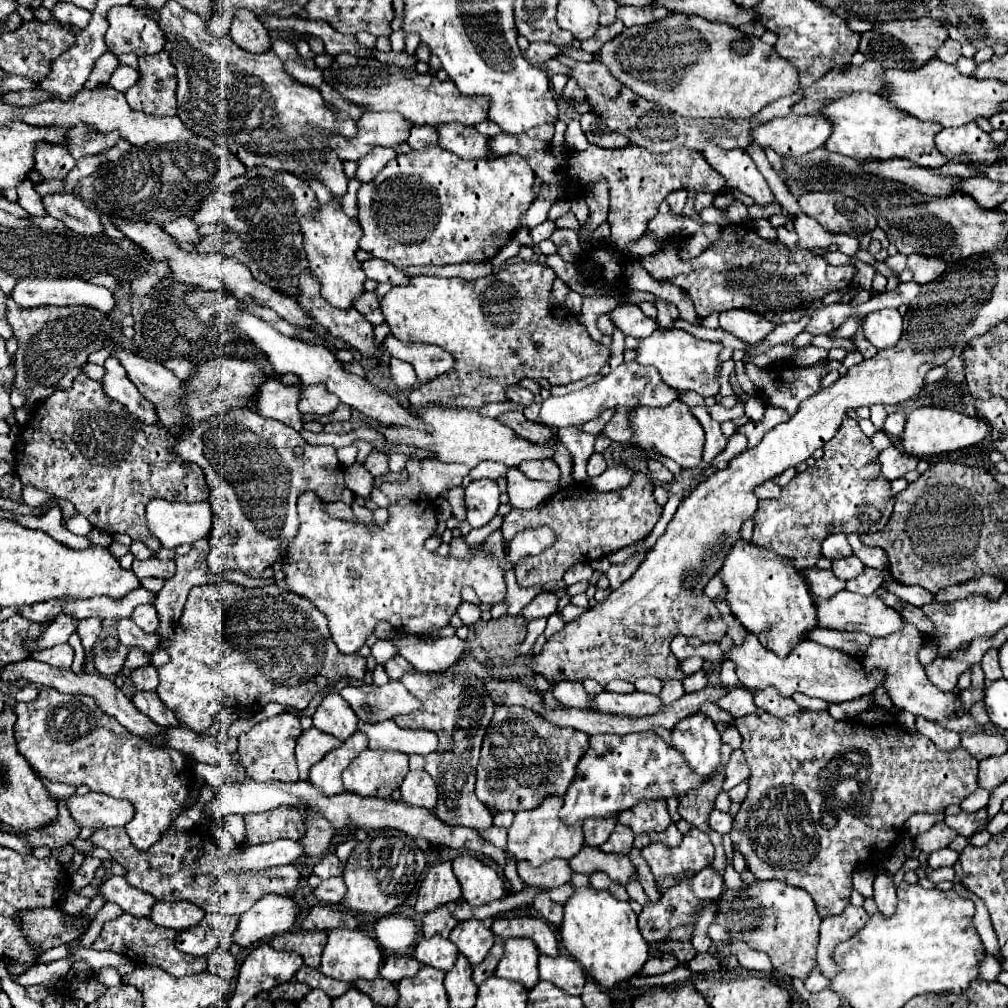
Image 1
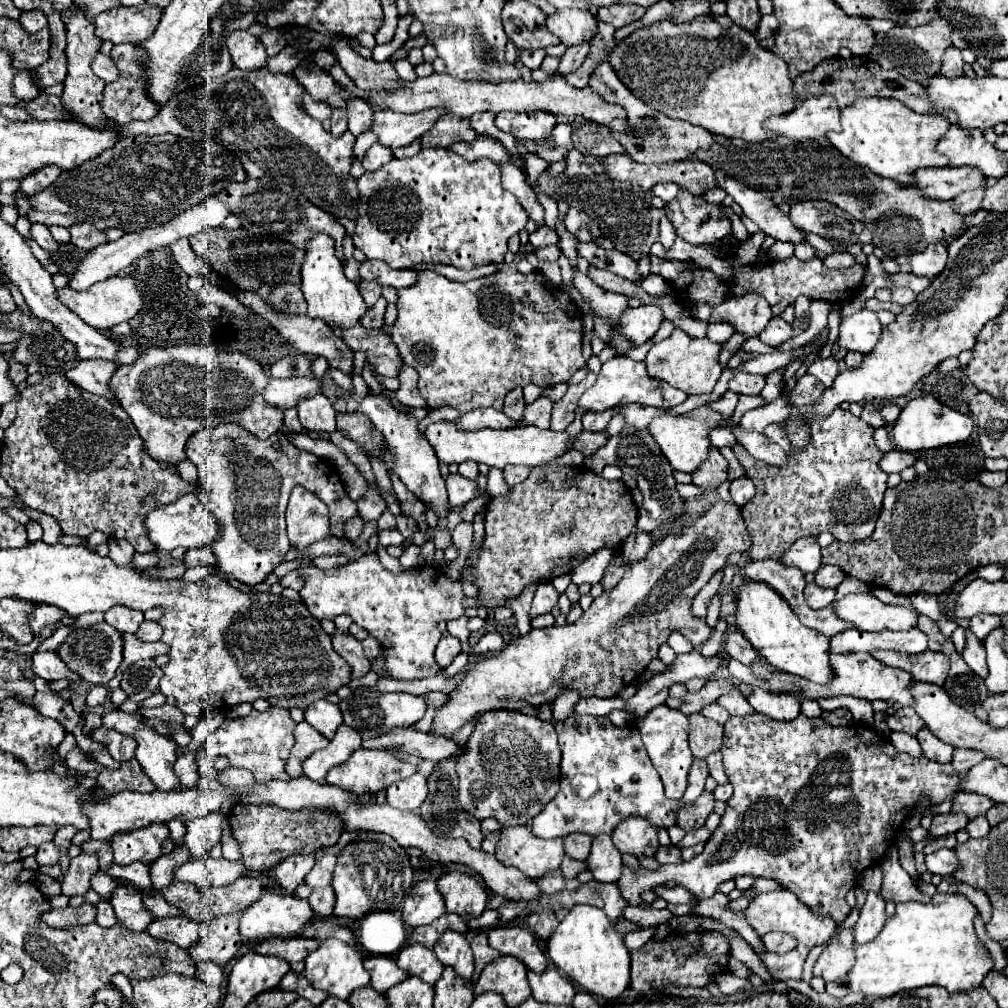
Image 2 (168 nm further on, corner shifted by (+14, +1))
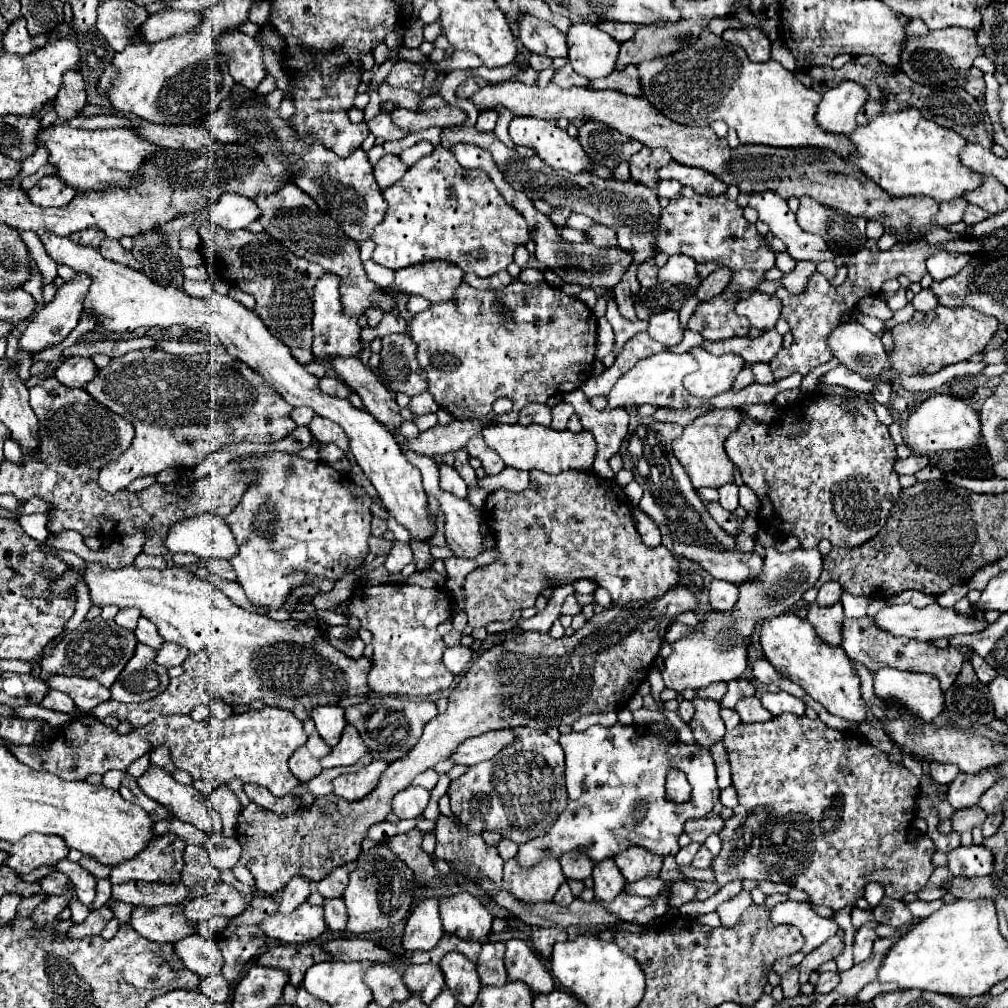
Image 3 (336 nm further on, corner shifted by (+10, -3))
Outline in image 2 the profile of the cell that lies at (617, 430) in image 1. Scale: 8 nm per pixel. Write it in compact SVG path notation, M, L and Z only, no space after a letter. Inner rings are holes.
M625 405L619 411L625 413L625 421L637 429L645 429L655 417L665 415L665 409L645 407L645 405Z

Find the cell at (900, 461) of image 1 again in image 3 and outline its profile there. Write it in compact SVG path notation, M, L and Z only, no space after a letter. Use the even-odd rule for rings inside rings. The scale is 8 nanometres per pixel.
M909 455L907 459L897 459L895 461L895 471L897 475L915 475L923 467L927 467L929 459L925 455Z

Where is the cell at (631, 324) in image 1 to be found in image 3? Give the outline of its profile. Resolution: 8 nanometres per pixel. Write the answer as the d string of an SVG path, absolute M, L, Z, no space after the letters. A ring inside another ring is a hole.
M661 311L661 313L651 315L647 333L651 339L655 339L657 343L661 343L665 347L673 347L673 345L681 343L683 331L679 327L679 313L677 311Z

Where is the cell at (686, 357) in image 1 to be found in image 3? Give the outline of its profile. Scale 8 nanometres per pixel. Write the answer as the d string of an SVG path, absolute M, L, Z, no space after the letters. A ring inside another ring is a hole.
M693 347L689 353L697 361L697 371L685 375L685 389L695 397L715 397L729 391L745 361L737 355L713 355L703 347Z

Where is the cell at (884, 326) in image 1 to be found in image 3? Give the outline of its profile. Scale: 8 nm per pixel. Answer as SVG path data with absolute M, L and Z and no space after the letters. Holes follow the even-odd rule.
M857 321L839 325L829 335L831 353L861 377L879 375L887 365L887 353L881 337Z

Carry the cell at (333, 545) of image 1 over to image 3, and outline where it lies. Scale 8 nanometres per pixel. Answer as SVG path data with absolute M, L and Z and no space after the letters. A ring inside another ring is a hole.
M365 585L357 587L353 595L339 603L347 607L345 617L355 615L361 621L361 627L373 633L373 667L369 671L369 687L381 695L411 695L411 697L427 697L431 693L443 691L453 683L453 673L443 665L441 657L447 645L443 643L441 635L437 633L437 625L451 619L453 613L453 601L447 597L447 593L439 587L425 589L419 585Z

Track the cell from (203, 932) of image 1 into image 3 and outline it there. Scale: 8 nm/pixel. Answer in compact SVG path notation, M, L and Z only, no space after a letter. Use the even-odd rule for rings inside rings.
M253 897L251 899L251 905L249 909L245 909L245 913L229 919L229 925L225 927L225 931L221 933L219 937L219 949L223 953L223 959L225 959L225 965L223 965L223 977L227 981L235 981L241 971L245 969L245 965L259 953L259 949L265 945L265 935L259 931L259 921L267 915L267 913L273 913L277 911L279 903L271 897Z

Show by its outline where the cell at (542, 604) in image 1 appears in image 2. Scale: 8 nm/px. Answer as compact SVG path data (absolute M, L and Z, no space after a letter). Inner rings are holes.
M539 583L531 605L531 617L551 613L557 601L559 601L559 591L553 587L553 583Z

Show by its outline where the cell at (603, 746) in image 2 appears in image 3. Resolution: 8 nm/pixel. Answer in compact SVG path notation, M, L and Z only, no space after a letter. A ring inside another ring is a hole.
M615 723L613 727L593 725L581 733L571 731L567 735L561 735L559 743L565 751L565 785L569 795L567 807L561 813L561 817L557 817L557 821L553 823L553 829L545 833L545 837L535 837L533 841L519 845L517 859L521 867L531 867L547 855L561 857L571 849L581 849L593 861L601 861L605 857L621 853L623 849L629 847L629 843L641 845L659 855L675 855L679 851L677 839L683 833L683 823L693 817L703 817L719 801L715 763L709 749L679 741L675 743L659 741L645 725L629 725L629 727L621 723ZM671 765L681 767L681 771L687 775L691 786L691 799L687 803L673 803L665 799L665 775Z

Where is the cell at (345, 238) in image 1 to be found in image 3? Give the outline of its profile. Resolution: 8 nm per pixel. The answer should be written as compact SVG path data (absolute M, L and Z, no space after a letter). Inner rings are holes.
M325 273L317 279L315 297L313 297L313 355L331 357L331 355L359 355L361 353L361 337L357 317L347 317L341 309L341 293L339 293L341 277Z

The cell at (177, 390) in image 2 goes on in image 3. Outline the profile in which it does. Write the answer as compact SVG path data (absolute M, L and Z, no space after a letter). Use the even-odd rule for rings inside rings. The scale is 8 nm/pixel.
M155 349L131 351L111 361L99 375L85 387L85 391L107 409L123 415L135 427L135 439L129 449L105 469L101 469L99 485L109 493L123 491L131 481L145 475L157 475L167 467L195 469L207 455L223 449L229 443L275 443L287 437L297 425L291 419L291 405L251 367L243 361L227 361L225 355L199 353L199 355L169 355Z

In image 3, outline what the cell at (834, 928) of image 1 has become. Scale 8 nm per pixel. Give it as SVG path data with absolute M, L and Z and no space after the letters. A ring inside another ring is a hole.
M827 971L819 975L819 985L817 985L817 993L829 993L833 987L837 987L839 981L839 971Z

